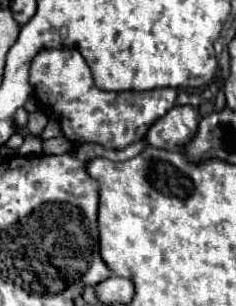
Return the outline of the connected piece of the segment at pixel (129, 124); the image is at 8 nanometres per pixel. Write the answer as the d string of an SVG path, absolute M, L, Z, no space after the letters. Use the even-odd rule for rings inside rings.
M70 48L40 50L30 66L30 84L36 88L36 102L58 112L62 132L72 144L96 142L112 150L124 150L142 140L150 124L176 106L176 88L148 92L104 92L94 88L88 64L78 50ZM38 82L42 82L42 90Z

